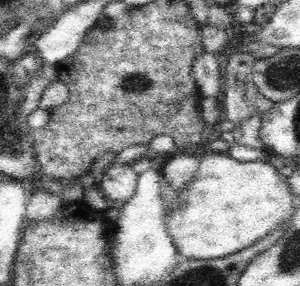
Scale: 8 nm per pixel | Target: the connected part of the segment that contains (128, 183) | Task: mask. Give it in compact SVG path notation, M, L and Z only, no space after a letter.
M110 163L102 178L97 181L96 186L111 204L120 200L127 201L136 190L139 175L130 165L131 163Z

